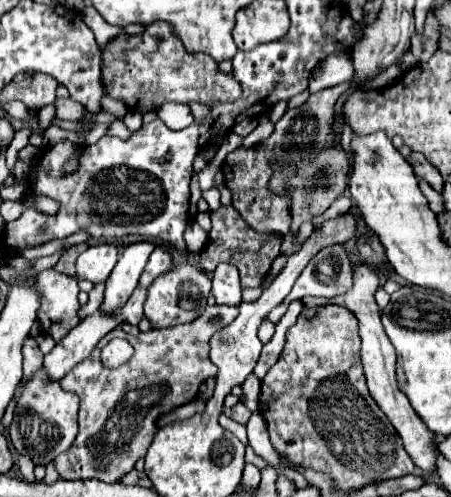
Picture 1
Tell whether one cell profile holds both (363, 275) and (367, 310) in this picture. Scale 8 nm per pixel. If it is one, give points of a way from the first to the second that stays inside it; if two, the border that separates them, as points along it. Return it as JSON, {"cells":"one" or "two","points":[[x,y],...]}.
{"cells":"one","points":[[358,294]]}

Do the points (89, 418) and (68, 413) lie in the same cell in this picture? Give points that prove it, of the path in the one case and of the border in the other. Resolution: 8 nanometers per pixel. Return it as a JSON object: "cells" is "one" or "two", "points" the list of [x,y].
{"cells":"two","points":[[54,461],[60,454],[68,450],[76,439],[80,403],[78,395],[65,391],[60,386],[59,381]]}

